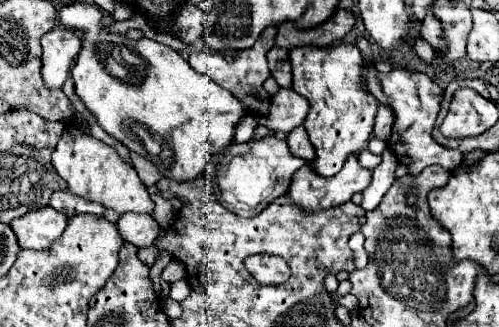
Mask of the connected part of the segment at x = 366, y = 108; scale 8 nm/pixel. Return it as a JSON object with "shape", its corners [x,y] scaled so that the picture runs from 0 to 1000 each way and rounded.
{"shape":[[[603,138],[579,156],[587,205],[587,272],[607,291],[623,333],[611,364],[611,394],[635,462],[627,511],[635,529],[659,541],[683,523],[691,486],[719,468],[747,407],[760,309],[727,272],[731,187],[711,138],[631,144]]]}

